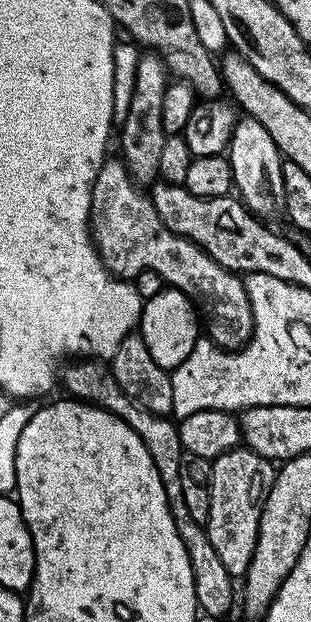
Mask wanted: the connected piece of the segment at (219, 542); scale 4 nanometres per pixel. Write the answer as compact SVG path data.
M239 446L210 461L210 504L205 509L204 527L212 550L224 562L224 570L235 578L245 577L256 550L260 514L274 485L275 465L248 447Z

